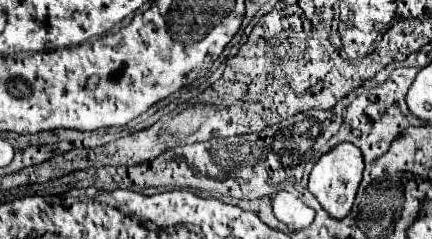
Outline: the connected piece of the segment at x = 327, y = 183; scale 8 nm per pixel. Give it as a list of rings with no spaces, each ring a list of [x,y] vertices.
[[[342,143],[330,149],[326,155],[318,159],[318,163],[312,167],[310,179],[308,179],[308,191],[318,199],[318,203],[332,215],[332,217],[346,217],[352,209],[356,189],[362,181],[364,171],[364,157],[362,151],[356,145]]]

